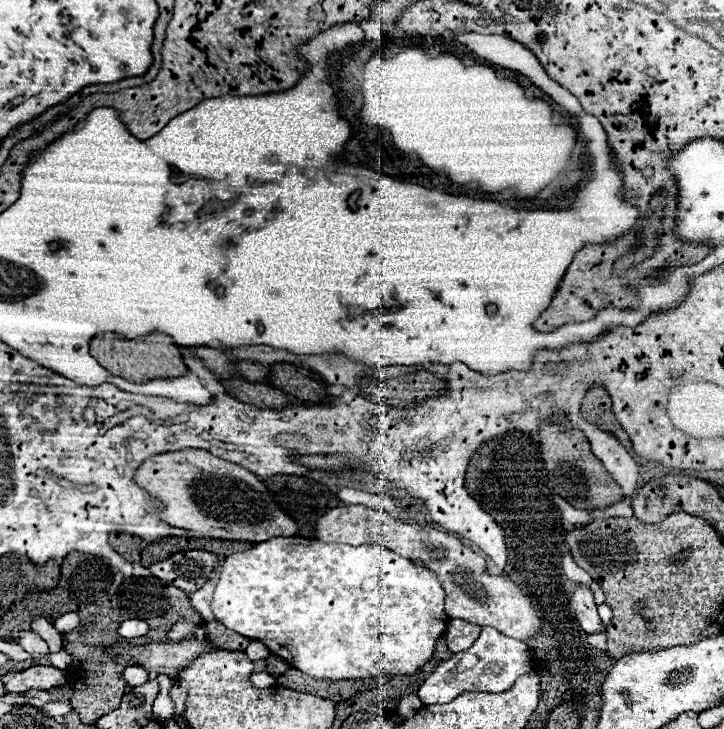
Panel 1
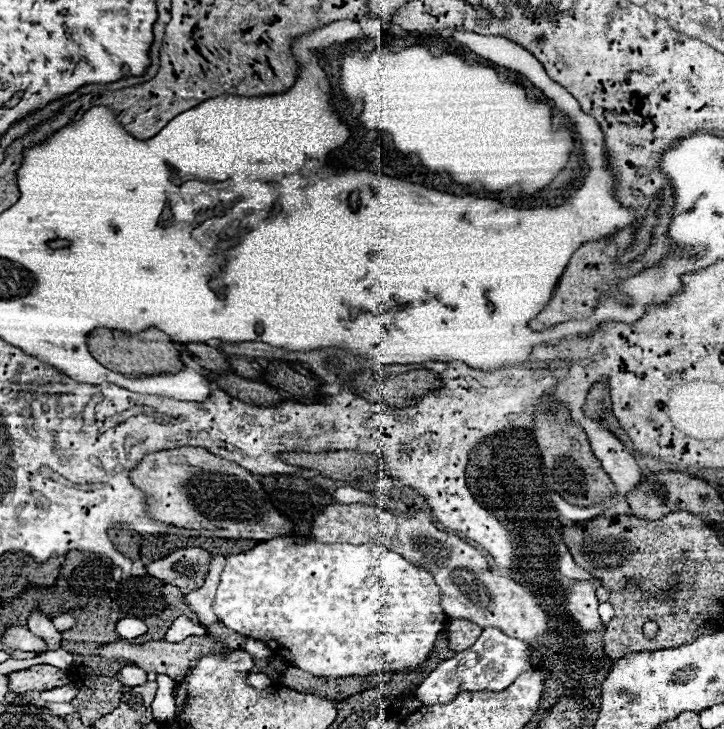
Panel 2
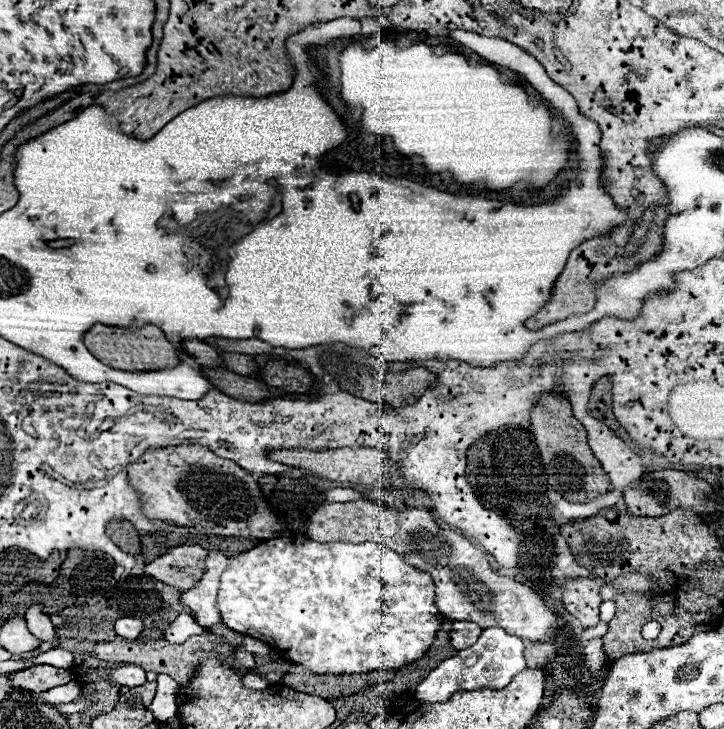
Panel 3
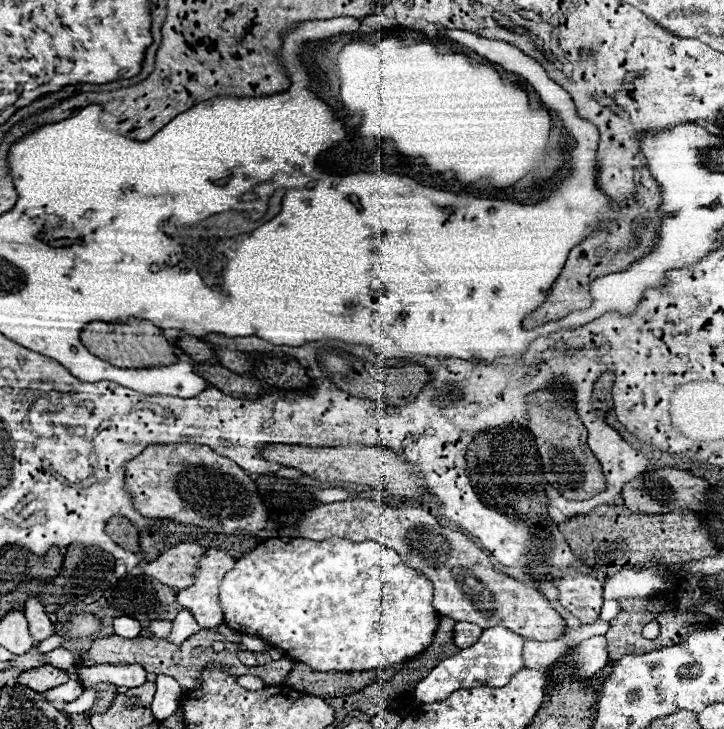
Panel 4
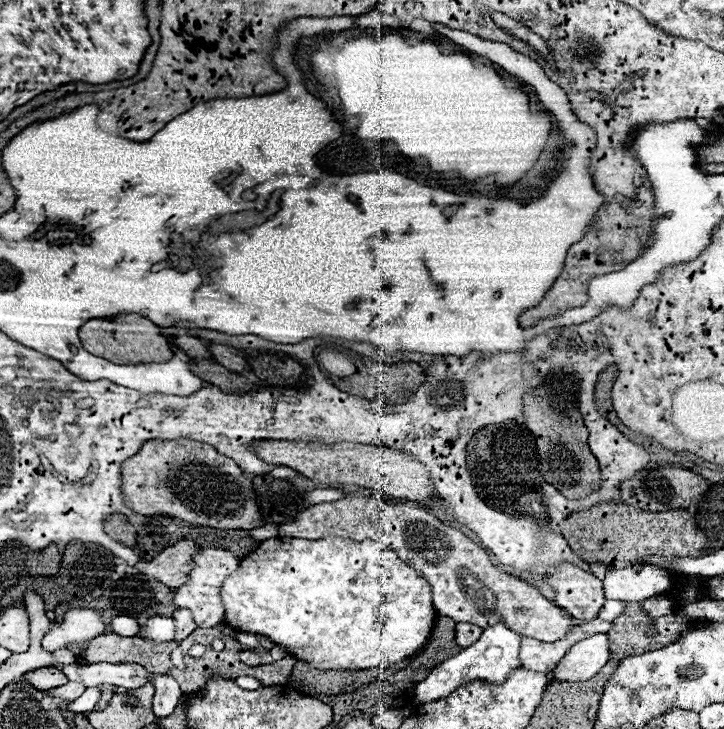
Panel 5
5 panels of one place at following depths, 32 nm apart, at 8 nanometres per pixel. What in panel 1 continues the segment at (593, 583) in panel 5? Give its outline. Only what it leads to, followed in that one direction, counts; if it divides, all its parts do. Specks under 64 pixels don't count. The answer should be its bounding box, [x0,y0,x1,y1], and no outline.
[570,586,606,634]

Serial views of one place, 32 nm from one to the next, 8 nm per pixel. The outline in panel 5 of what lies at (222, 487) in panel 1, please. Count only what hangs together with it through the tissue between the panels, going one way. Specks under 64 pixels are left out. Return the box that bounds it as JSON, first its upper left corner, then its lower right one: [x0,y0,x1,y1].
[122,440,264,530]

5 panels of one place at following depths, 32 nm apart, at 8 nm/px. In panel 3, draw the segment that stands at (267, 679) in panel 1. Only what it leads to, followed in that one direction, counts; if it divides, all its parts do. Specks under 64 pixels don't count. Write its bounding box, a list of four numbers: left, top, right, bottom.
[244,674,270,690]

